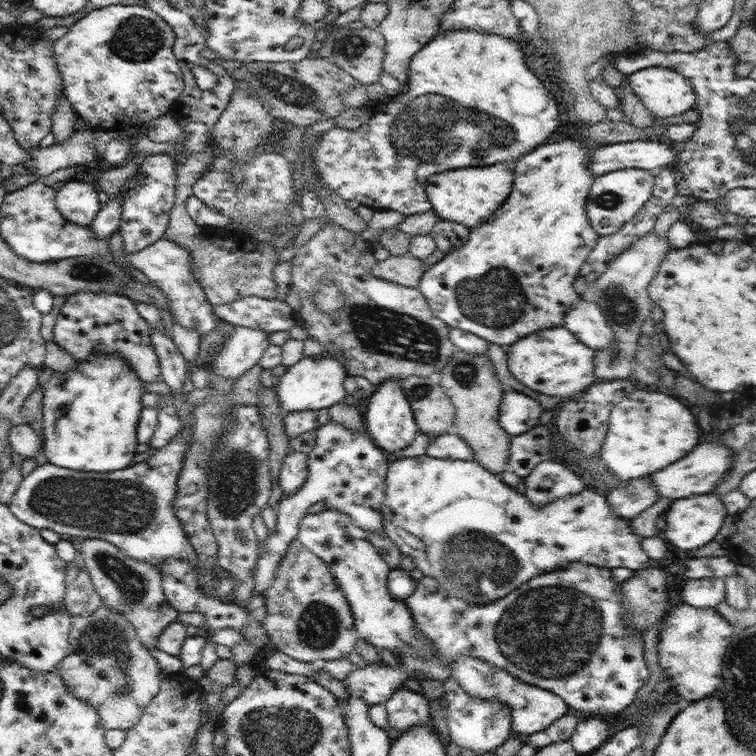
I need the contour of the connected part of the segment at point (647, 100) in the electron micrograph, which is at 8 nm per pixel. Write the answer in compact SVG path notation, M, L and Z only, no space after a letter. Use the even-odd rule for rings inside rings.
M651 66L627 76L629 88L645 107L663 121L693 108L696 94L686 78L672 68Z

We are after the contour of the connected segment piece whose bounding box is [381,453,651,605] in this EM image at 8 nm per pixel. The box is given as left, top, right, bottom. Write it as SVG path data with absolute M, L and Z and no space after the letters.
M424 453L412 458L392 459L390 465L388 465L388 471L386 471L385 502L382 504L381 514L383 532L398 545L403 556L410 557L414 561L416 569L422 571L424 576L436 579L442 587L448 590L448 593L452 593L452 595L474 605L494 603L496 599L509 595L510 592L515 591L516 588L526 583L526 581L533 579L536 575L566 568L574 562L592 564L593 566L610 568L611 570L617 567L624 567L635 572L650 567L651 559L642 548L641 537L638 534L634 534L631 520L621 518L620 514L617 514L612 509L606 497L592 492L592 490L584 490L583 492L573 494L573 496L553 501L551 504L534 508L523 494L519 494L516 489L508 486L501 479L500 474L494 474L494 472L486 470L474 458L472 460L439 459Z

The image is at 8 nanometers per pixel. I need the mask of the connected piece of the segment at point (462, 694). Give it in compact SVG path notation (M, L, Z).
M448 677L443 680L442 694L446 698L448 707L446 707L447 724L450 740L460 748L469 748L476 753L488 752L504 743L511 732L512 711L509 710L506 703L500 701L488 701L488 699L480 699L474 697L466 690L458 685L458 681L454 677Z

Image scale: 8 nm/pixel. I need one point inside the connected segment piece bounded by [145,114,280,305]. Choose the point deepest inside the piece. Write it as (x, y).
(229, 263)

